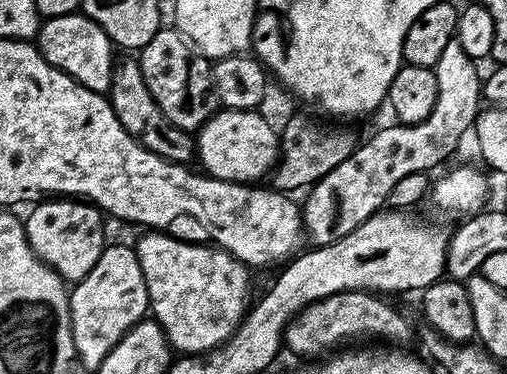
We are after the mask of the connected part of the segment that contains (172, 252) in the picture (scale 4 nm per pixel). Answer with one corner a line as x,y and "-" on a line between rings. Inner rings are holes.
151,229
134,244
137,261
141,261
141,273
145,273
145,289
149,293
149,311
155,322
163,326
167,342
183,355
202,355
221,346
243,321
249,310
247,294
251,291
249,268
229,252
216,245
202,247
199,243
186,243
174,239
171,233

